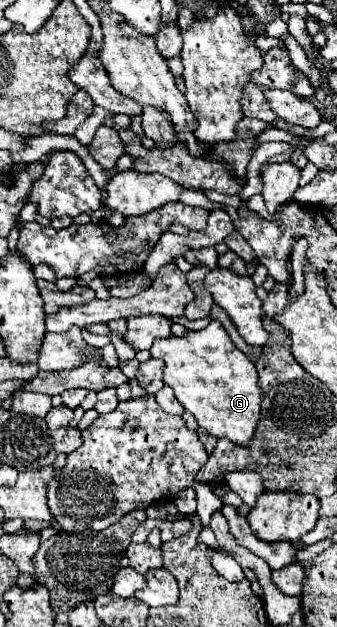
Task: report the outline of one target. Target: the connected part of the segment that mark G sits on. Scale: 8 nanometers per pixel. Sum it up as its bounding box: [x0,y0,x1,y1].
[151,320,261,446]

